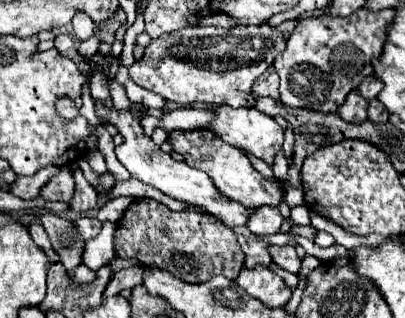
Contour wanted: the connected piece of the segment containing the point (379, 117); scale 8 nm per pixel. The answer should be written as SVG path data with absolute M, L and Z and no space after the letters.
M374 98L368 104L368 120L374 124L386 124L388 122L388 112L384 110L384 106Z

